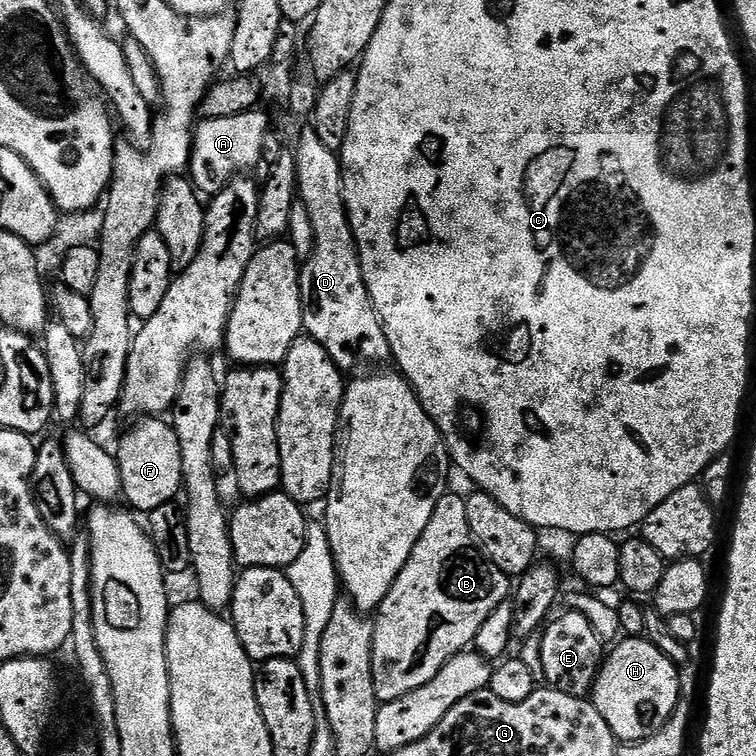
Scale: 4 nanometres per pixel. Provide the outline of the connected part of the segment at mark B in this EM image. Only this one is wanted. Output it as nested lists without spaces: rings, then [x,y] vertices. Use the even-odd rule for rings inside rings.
[[[446,494],[434,506],[434,514],[422,530],[422,538],[414,546],[406,566],[398,574],[390,594],[380,603],[372,626],[372,677],[376,687],[376,699],[397,700],[418,686],[426,686],[450,658],[465,651],[475,641],[478,630],[495,608],[510,596],[510,578],[489,562],[470,534],[470,522],[466,522],[466,499],[463,495]]]

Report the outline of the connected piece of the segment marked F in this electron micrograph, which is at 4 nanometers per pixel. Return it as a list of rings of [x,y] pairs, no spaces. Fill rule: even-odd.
[[[145,416],[133,424],[136,425],[114,448],[114,455],[120,468],[123,499],[128,499],[137,513],[147,514],[158,510],[158,506],[173,503],[177,499],[175,496],[181,495],[184,486],[182,446],[178,446],[178,434],[167,419]]]

